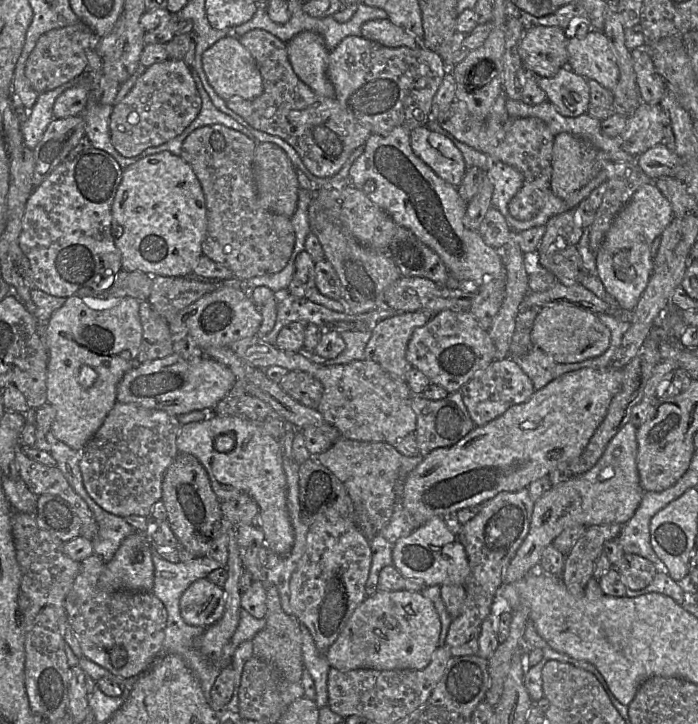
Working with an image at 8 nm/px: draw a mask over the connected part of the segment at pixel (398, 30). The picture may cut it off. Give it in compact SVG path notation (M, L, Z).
M376 19L365 22L361 28L362 37L376 41L384 46L397 48L406 46L417 48L421 40L403 27L393 24L389 19Z

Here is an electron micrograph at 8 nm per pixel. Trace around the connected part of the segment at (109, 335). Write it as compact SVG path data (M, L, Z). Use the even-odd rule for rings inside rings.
M72 295L66 298L64 304L57 309L50 317L45 325L45 344L48 352L48 365L47 365L47 403L51 404L56 410L56 416L52 423L50 432L69 447L75 450L82 450L89 440L94 436L97 430L103 424L107 414L117 402L117 387L122 380L123 376L130 369L140 364L136 361L140 344L142 341L142 325L140 321L139 309L140 301L132 297L119 297L117 304L101 310L94 310L88 306L93 298L81 298L77 295Z

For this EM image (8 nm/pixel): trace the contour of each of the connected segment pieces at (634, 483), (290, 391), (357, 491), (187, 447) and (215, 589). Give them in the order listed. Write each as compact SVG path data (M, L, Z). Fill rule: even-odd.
M630 421L611 439L598 462L587 472L572 475L567 481L551 486L533 506L527 536L503 574L503 584L523 578L539 565L542 551L566 528L609 523L624 524L637 510L644 491L637 469L637 429Z
M289 371L278 383L285 393L312 409L317 409L323 395L322 383L303 371Z
M340 438L326 452L310 458L315 458L319 463L331 470L343 483L354 504L355 511L363 513L363 508L365 508L371 523L379 533L389 522L394 512L396 503L395 483L400 473L402 454L393 445L385 442L365 442Z
M235 415L235 416L215 416L209 420L185 424L185 425L182 425L179 430L179 434L178 434L177 440L176 440L176 447L177 447L178 453L191 454L199 460L199 462L202 464L202 466L205 468L205 470L208 473L211 487L212 487L215 495L218 497L218 499L221 502L225 502L225 501L234 499L241 493L249 494L256 501L256 503L259 507L259 526L261 527L261 529L264 533L264 545L268 549L272 550L273 552L275 552L276 554L278 554L280 556L286 556L291 552L293 545L294 545L294 541L295 541L295 535L294 535L294 529L293 529L293 526L292 526L292 523L290 520L289 512L287 509L288 486L287 486L286 475L283 470L282 446L276 439L274 439L274 437L272 437L271 435L269 435L268 433L265 432L265 430L262 427L262 421L253 421L253 420L250 420L250 419L242 416L242 415ZM223 434L229 435L235 440L235 447L233 448L232 451L227 452L227 453L218 452L214 447L216 438L219 435L223 435Z
M206 578L198 579L184 591L179 607L180 614L187 624L208 628L224 614L223 588Z

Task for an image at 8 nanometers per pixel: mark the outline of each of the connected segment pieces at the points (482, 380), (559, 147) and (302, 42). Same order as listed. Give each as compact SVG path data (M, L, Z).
M511 358L494 360L463 385L459 392L476 427L483 426L501 416L513 405L526 402L535 392L531 379Z
M560 133L558 134L553 143L553 150L552 150L552 176L551 176L551 190L554 193L555 196L561 198L561 199L566 199L570 194L573 192L579 190L581 187L583 187L585 184L587 184L596 174L599 173L601 169L603 169L607 163L614 163L614 162L606 162L603 160L603 154L598 152L597 150L585 145L580 139L577 137L571 135L570 133Z
M303 31L288 41L286 47L297 76L318 95L335 98L335 88L327 76L330 50L323 37Z

